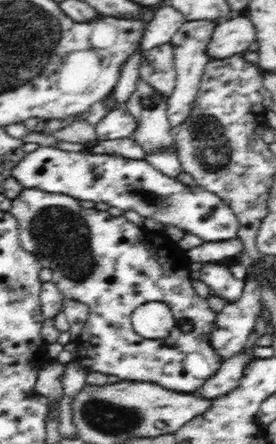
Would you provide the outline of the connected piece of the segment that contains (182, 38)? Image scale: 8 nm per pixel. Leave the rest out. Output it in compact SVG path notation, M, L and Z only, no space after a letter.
M188 20L180 26L176 34L172 36L172 40L170 40L177 72L174 90L167 98L168 120L173 128L173 133L176 133L182 122L186 122L186 118L188 118L192 106L194 106L194 98L198 96L198 84L200 84L204 69L206 69L210 60L206 48L217 24L218 22L213 20Z

